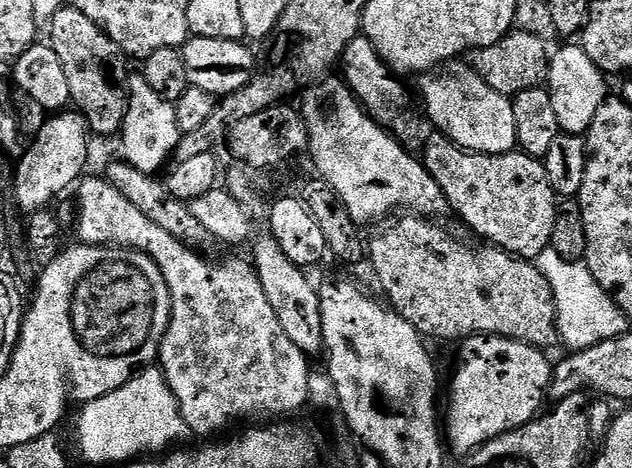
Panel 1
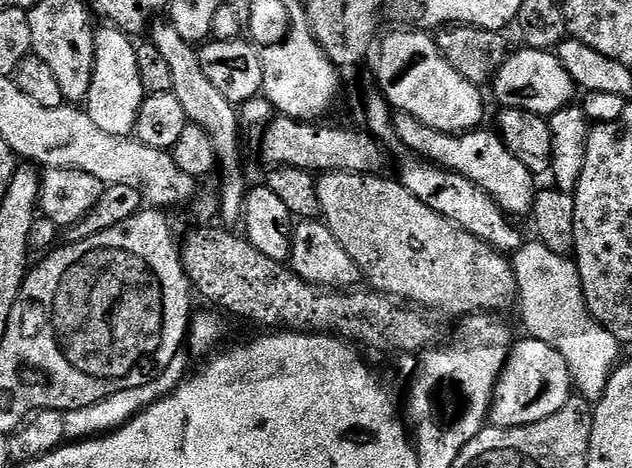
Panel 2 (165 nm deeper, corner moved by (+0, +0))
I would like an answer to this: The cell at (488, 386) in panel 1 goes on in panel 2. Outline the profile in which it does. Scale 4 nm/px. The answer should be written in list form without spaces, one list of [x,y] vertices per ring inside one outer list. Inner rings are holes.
[[[529,336],[515,341],[507,364],[492,393],[489,423],[495,428],[521,428],[556,414],[574,392],[569,368],[562,354],[552,346]]]

